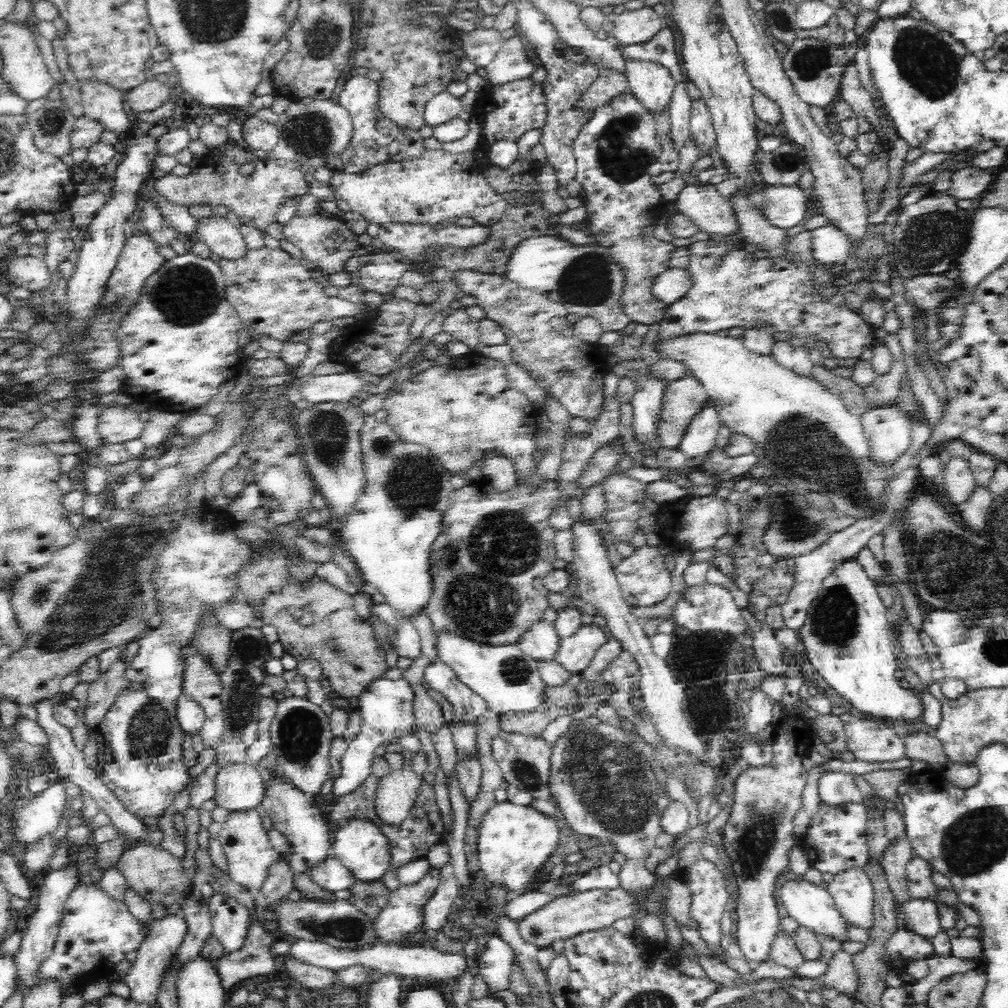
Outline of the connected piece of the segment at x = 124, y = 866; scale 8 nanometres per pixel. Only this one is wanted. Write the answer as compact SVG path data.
M135 843L128 845L117 860L117 870L125 877L127 887L133 889L142 899L169 907L186 898L187 879L181 858L172 855L162 846Z

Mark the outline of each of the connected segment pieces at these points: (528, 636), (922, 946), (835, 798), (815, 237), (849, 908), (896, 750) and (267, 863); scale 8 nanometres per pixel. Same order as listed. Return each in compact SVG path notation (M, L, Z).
M542 620L525 632L517 645L534 660L552 662L555 661L560 641L553 625Z
M901 927L886 941L885 947L886 956L890 959L917 961L934 953L934 947L927 937Z
M824 772L819 779L818 791L822 804L827 806L858 804L865 801L853 776L844 772Z
M836 225L811 230L811 252L822 265L844 265L850 254L850 240Z
M865 865L854 866L835 874L832 882L828 884L827 892L833 897L835 906L848 926L858 926L869 932L869 928L873 925L875 891L869 876L864 872L864 867Z
M855 715L849 723L844 725L844 733L846 733L846 752L852 754L856 761L883 763L907 758L905 756L907 739L898 735L894 729L890 728L886 722L882 722L881 719L865 720L860 715Z
M259 807L253 810L231 812L228 820L222 824L217 839L220 841L227 858L230 878L253 892L259 890L268 876L269 868L279 859L278 853L270 842L268 830L262 826L262 814Z

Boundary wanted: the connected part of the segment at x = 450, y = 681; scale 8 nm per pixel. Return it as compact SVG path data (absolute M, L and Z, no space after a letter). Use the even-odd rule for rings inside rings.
M434 660L424 671L424 680L431 688L438 690L454 708L455 720L464 725L477 726L481 716L488 712L487 702L456 676L452 667L440 660Z

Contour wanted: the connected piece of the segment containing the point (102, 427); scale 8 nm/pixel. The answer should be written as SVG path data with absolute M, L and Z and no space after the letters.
M120 406L105 407L98 422L98 433L110 444L136 440L142 436L144 428L145 423L140 420L136 411Z

